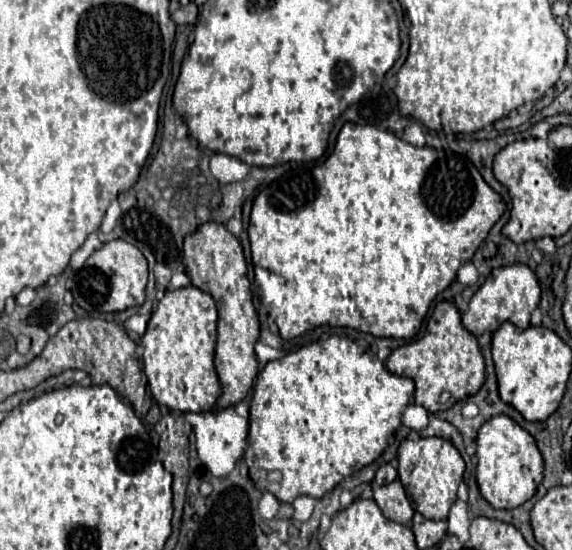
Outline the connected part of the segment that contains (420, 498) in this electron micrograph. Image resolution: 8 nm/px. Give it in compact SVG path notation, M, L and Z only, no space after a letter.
M441 437L405 439L399 445L397 473L407 495L415 505L415 511L419 511L427 519L447 519L447 513L457 499L457 487L465 473L465 461L457 447L447 439Z

